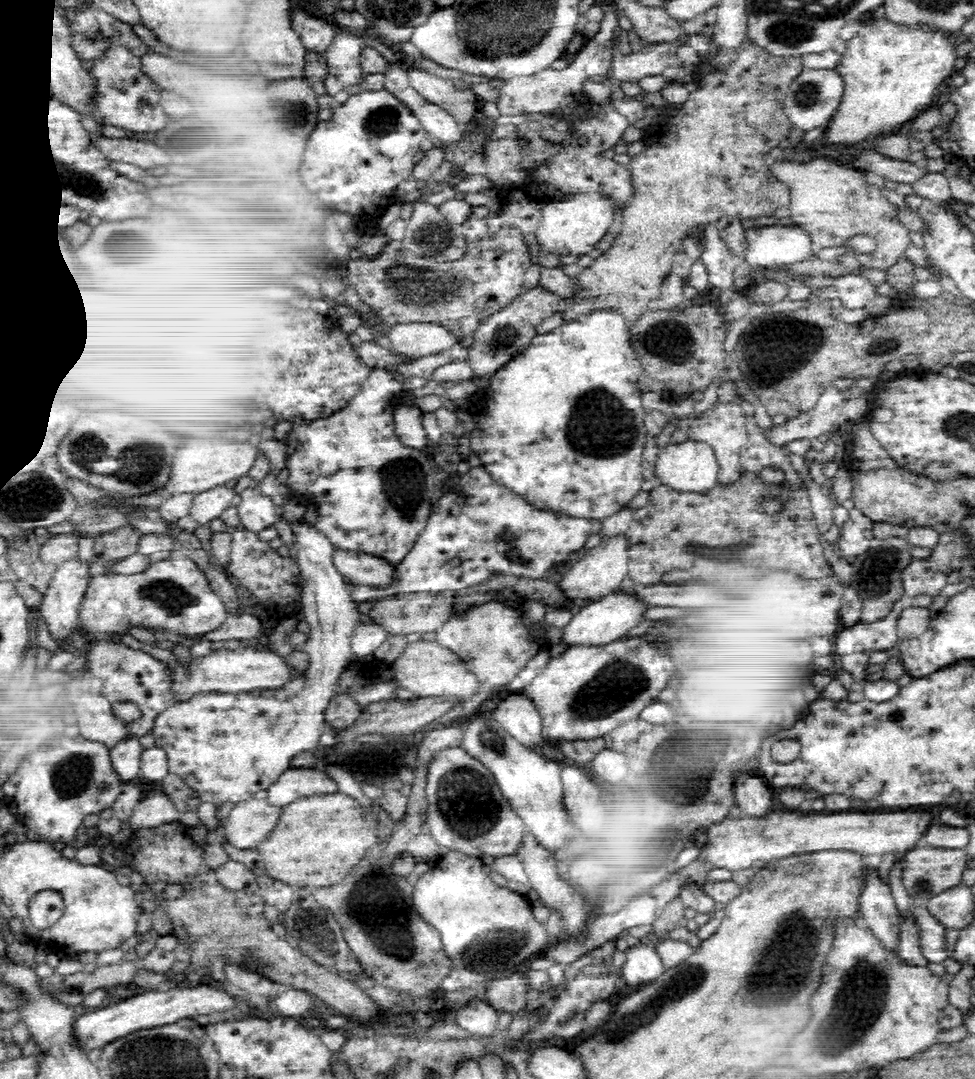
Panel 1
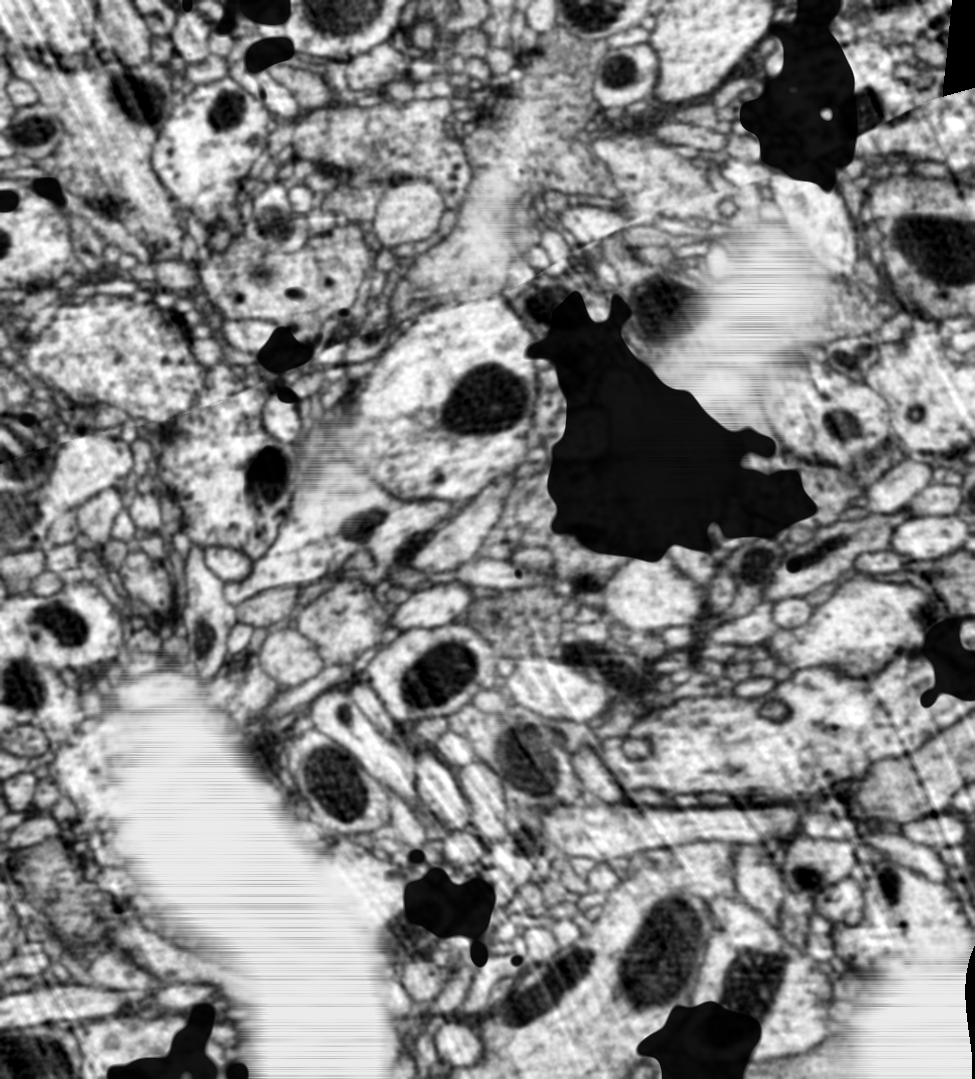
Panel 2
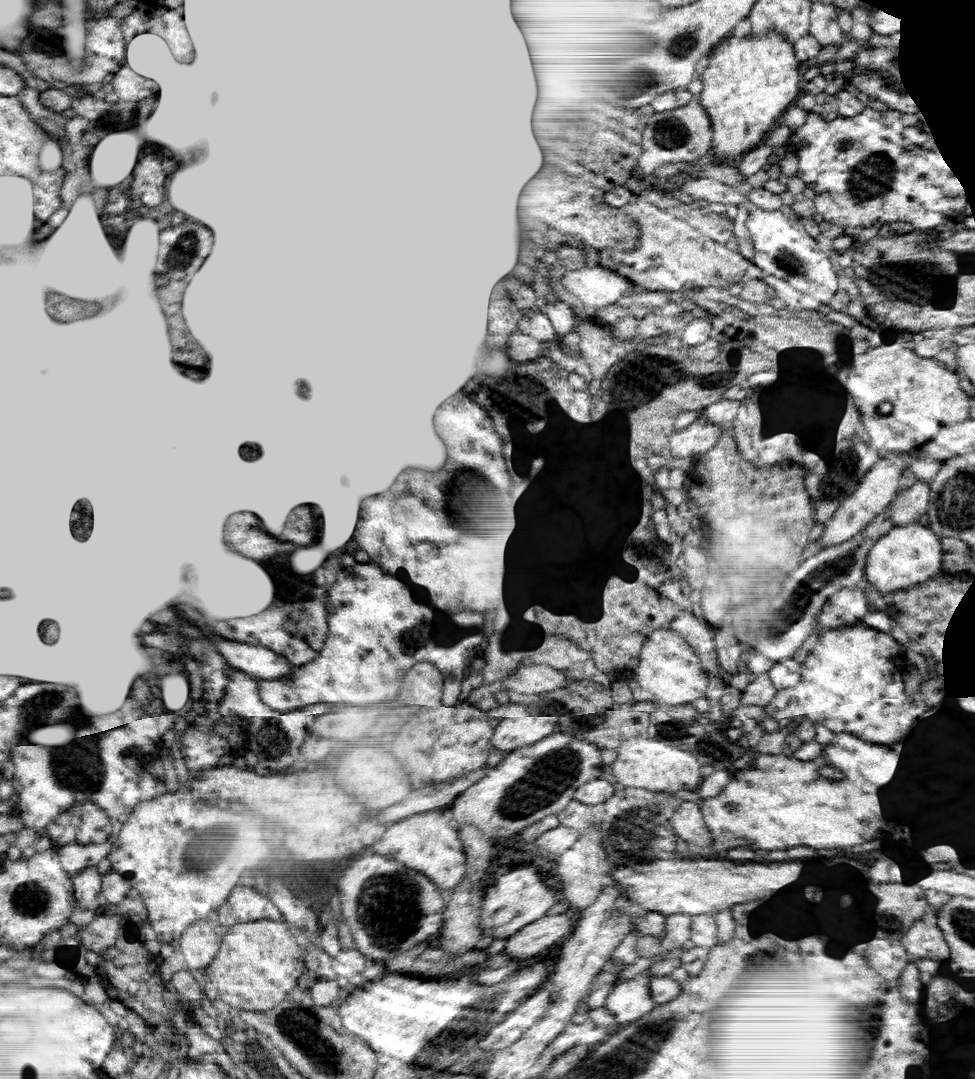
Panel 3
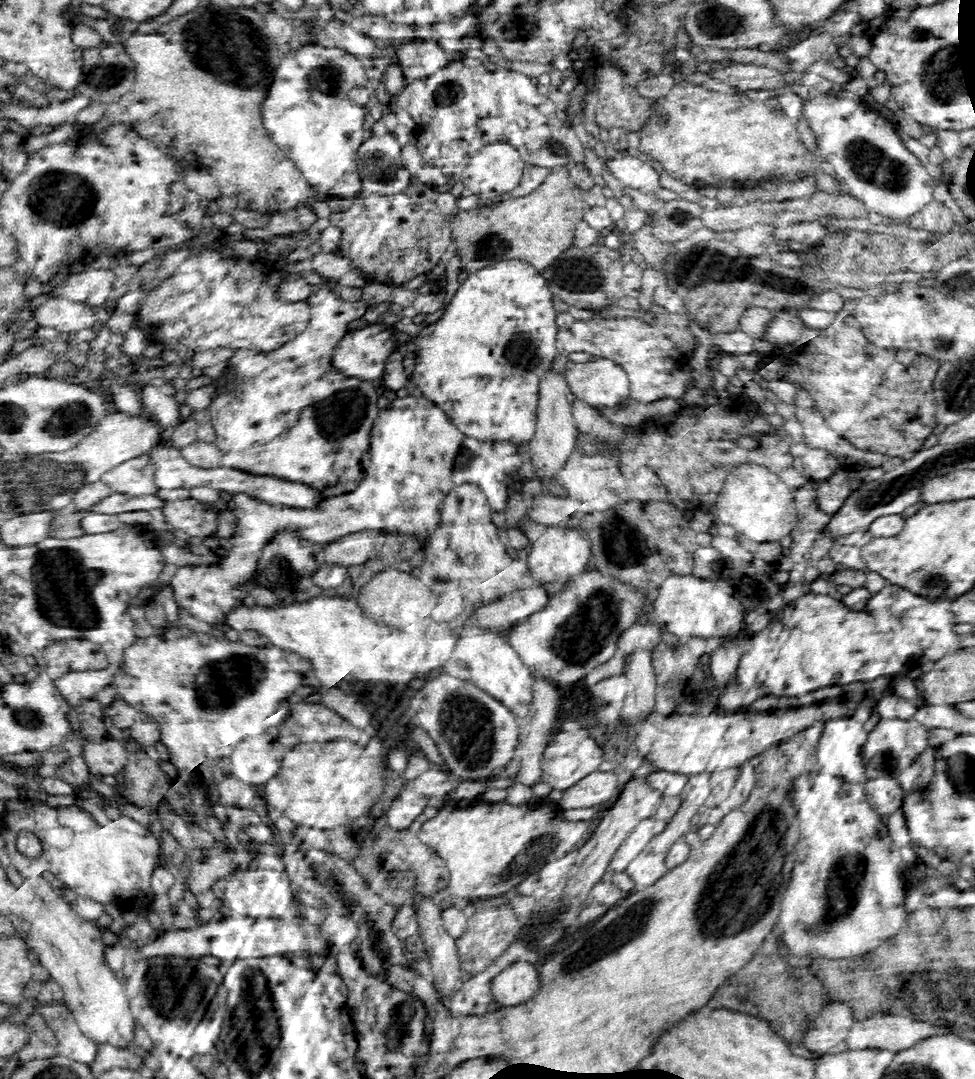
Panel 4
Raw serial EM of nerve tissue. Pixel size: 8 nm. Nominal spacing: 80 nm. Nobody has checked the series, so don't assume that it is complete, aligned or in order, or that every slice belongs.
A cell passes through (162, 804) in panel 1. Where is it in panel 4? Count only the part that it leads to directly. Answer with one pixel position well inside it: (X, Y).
(105, 757)

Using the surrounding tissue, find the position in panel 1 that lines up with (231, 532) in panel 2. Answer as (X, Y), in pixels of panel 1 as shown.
(358, 533)

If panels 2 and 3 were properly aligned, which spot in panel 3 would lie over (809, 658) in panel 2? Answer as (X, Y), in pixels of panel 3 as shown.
(844, 718)

